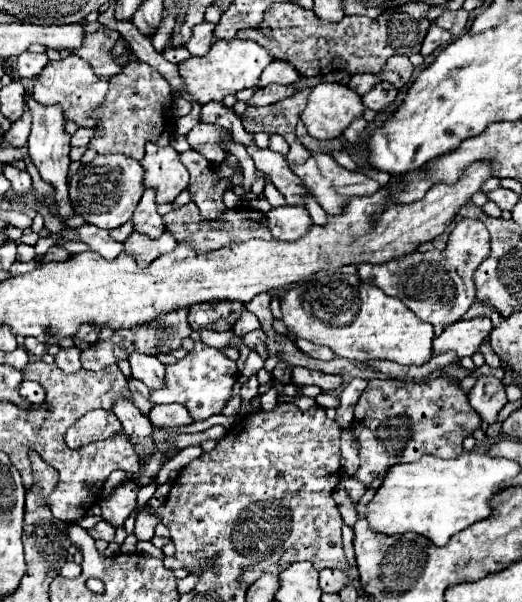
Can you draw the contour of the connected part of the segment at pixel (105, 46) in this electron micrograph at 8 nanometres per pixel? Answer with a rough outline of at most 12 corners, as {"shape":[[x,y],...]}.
{"shape":[[88,22],[88,40],[76,54],[98,76],[112,78],[124,68],[112,52],[118,32]]}

